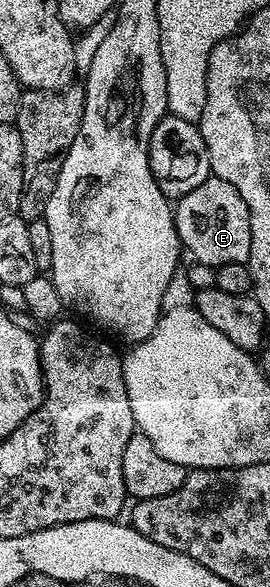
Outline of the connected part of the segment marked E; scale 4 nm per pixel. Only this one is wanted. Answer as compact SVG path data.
M210 176L205 179L201 187L193 187L189 195L178 198L175 209L175 226L179 232L179 244L187 249L203 265L218 267L225 263L247 264L249 259L249 247L251 246L251 228L249 227L249 207L245 207L245 199L225 179Z

